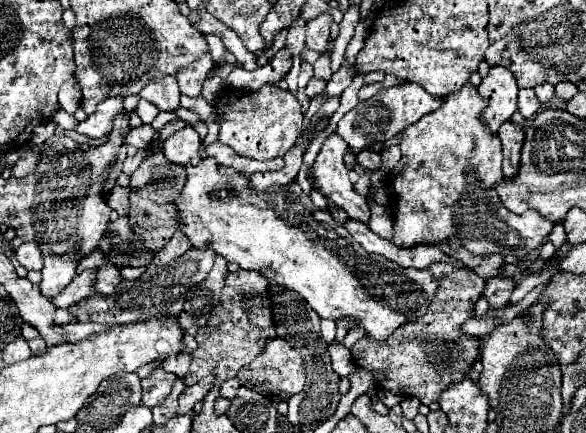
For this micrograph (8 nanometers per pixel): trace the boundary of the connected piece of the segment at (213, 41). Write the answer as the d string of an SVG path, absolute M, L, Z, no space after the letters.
M207 35L207 43L210 47L212 59L215 64L222 65L225 61L225 46L221 39L215 35Z

